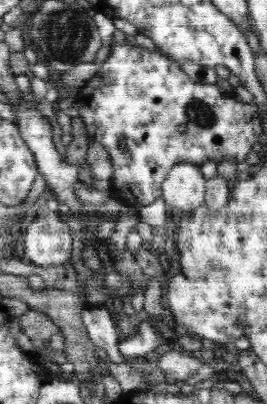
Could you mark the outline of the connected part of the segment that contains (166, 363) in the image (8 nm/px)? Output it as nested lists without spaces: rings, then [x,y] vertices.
[[[175,348],[161,355],[156,365],[163,371],[168,380],[181,383],[195,375],[197,369],[202,364],[202,359],[195,356],[195,354],[190,354],[179,348]]]

